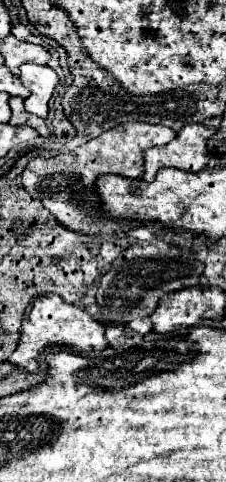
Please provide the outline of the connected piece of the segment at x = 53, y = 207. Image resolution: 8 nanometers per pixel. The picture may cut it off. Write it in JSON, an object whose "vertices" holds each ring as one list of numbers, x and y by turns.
{"vertices":[[124,122,108,132,102,132,72,152,64,152,54,158,32,158,22,172,22,184,32,198,42,200,44,208,48,208,64,228,88,236,116,234,128,222,116,222,102,216,98,194,94,192,96,178,102,174,141,178,144,174,144,150,152,146,164,146,174,136,176,132,162,124]]}

